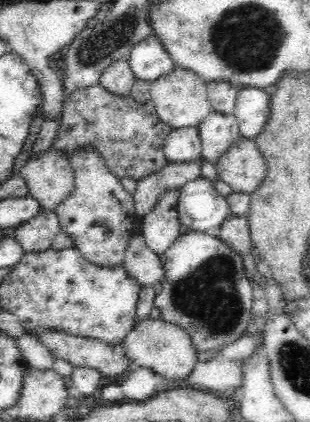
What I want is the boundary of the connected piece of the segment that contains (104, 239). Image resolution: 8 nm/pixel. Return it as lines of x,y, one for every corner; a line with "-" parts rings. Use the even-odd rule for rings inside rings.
78,147
69,162
73,169
73,190
55,207
61,231
68,233
72,247
88,262
96,266
122,266
126,246
135,235
137,215
133,195
123,189
95,147

